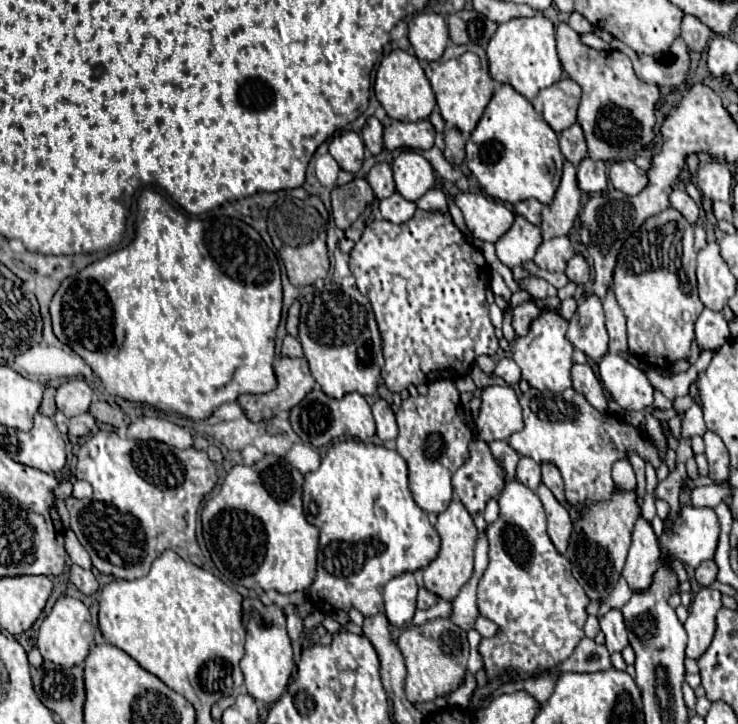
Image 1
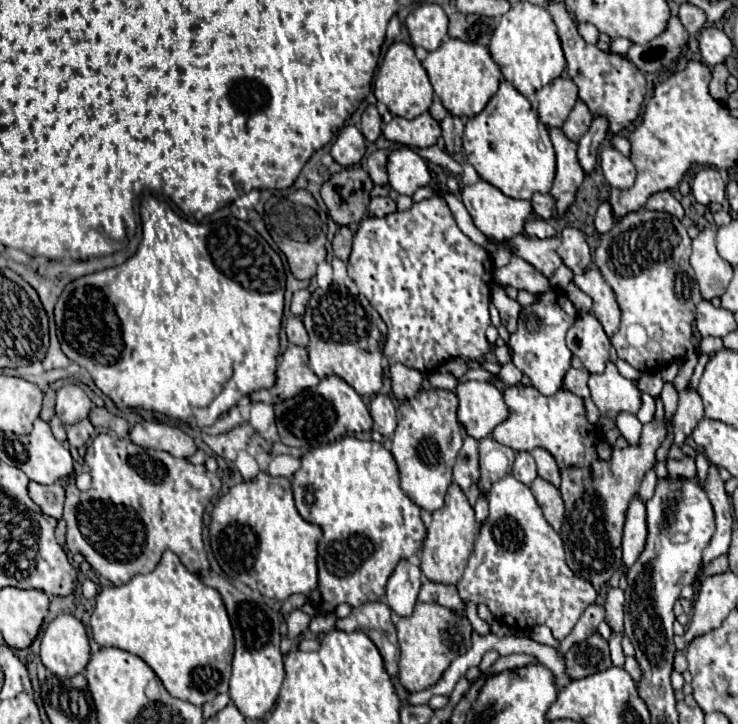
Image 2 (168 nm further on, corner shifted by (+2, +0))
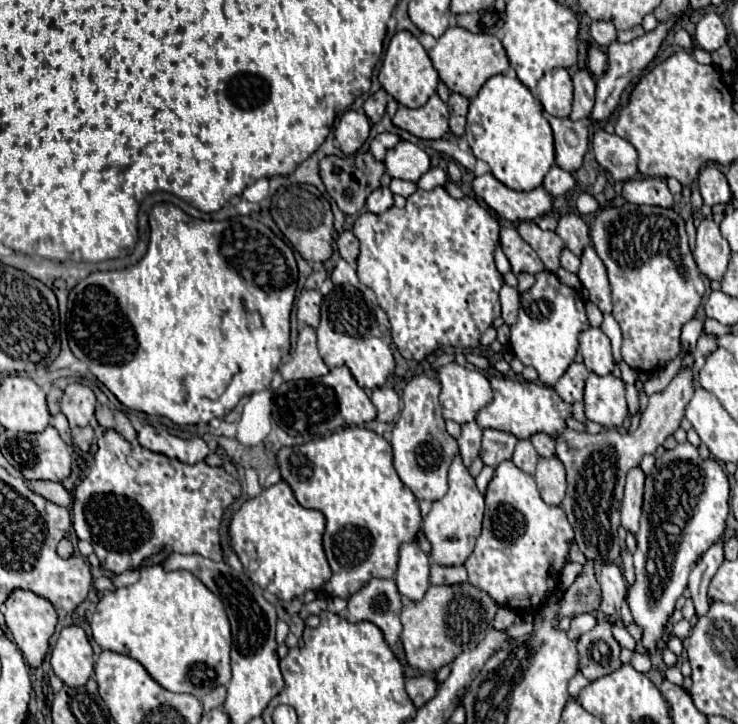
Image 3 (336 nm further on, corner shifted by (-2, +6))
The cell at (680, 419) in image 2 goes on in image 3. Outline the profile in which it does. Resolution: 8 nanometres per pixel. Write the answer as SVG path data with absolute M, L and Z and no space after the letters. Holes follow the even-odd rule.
M702 332L700 338L698 338L698 346L696 346L696 350L694 350L694 372L698 372L698 370L704 366L706 356L708 356L710 352L714 352L716 348L718 348L716 336Z

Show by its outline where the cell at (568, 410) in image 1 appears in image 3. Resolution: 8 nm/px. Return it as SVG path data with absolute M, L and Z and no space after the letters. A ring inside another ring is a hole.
M490 376L488 378L494 398L488 406L484 406L476 414L476 424L480 428L494 428L514 434L516 438L530 438L536 432L544 432L548 436L560 436L566 428L566 418L570 416L570 404L566 404L554 388L534 382L522 382L520 378L510 380L504 376Z

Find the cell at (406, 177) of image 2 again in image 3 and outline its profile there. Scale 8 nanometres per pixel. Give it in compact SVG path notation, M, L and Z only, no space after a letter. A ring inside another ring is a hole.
M400 140L392 150L388 150L384 164L392 178L416 182L430 168L430 158L416 144Z

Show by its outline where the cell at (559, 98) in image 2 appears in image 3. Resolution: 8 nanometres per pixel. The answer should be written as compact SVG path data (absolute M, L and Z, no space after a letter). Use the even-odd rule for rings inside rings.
M556 68L538 82L536 96L552 116L568 116L572 108L572 78L566 68Z

